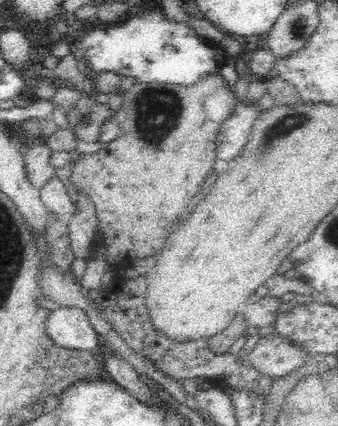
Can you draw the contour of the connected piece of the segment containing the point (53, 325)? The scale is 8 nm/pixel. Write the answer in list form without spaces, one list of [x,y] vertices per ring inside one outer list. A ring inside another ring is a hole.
[[[59,307],[48,314],[46,333],[64,348],[91,351],[100,345],[86,311],[78,307]]]

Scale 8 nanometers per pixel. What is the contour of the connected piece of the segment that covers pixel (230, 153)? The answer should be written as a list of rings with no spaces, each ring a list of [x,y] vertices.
[[[239,97],[236,98],[234,112],[218,131],[217,158],[226,161],[236,158],[238,152],[248,142],[252,125],[260,110],[257,103],[247,104]]]

